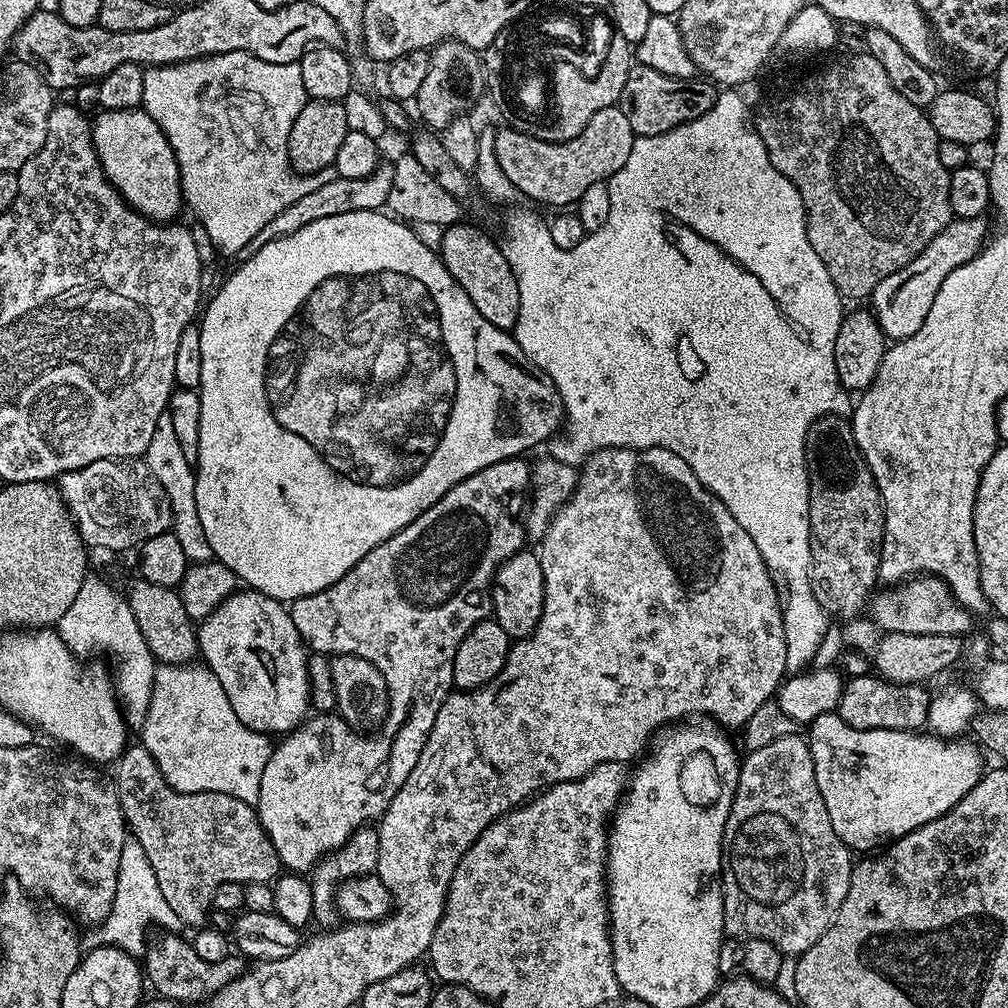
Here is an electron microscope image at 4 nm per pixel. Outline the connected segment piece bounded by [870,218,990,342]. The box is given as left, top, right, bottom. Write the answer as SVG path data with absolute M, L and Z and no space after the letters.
M984 218L952 219L909 264L890 274L890 278L882 278L882 282L874 286L870 311L889 341L910 338L910 334L915 334L922 322L926 322L926 314L930 314L930 305L934 303L938 286L942 286L946 274L951 274L953 270L958 270L958 266L970 262L970 258L974 258L989 239L990 231L988 232L986 221Z

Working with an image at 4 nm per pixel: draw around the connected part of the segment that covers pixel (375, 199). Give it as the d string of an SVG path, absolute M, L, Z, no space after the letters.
M382 162L373 174L367 175L366 178L342 179L337 177L330 183L324 183L313 193L298 198L297 202L292 203L281 214L276 215L265 226L262 226L258 234L245 246L243 253L248 256L252 255L262 248L269 247L279 237L293 233L294 230L309 225L310 222L318 221L319 218L333 217L337 214L379 211L387 205L393 180L392 164Z

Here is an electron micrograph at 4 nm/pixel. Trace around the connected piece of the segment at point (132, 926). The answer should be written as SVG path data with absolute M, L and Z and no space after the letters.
M127 839L122 848L122 855L118 862L118 876L115 882L115 896L110 914L97 925L96 934L87 936L89 947L118 948L131 956L141 955L147 947L150 925L160 926L163 931L177 933L183 924L178 914L167 905L166 898L159 889L158 878L154 875L154 868L146 858L142 846L134 839Z

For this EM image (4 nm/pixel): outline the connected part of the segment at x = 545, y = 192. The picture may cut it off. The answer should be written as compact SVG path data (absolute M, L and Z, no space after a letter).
M609 106L606 110L598 110L598 114L594 114L594 118L586 122L586 126L577 136L561 144L534 138L530 134L518 131L515 126L504 129L501 127L494 138L494 154L498 158L498 166L502 166L502 174L506 174L510 182L514 182L517 193L521 197L529 196L540 204L553 204L553 209L564 210L575 205L594 183L608 181L615 172L624 172L636 138L630 130L630 122L626 119L626 114L622 114L618 106Z

